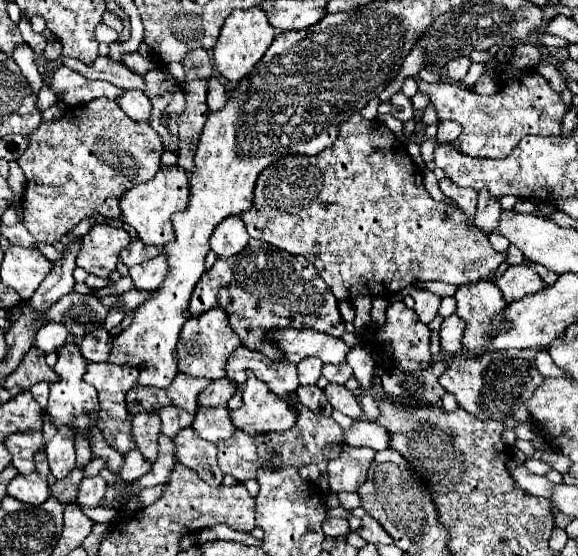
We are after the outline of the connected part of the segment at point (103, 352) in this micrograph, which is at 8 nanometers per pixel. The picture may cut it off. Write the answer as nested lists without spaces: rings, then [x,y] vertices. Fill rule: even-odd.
[[[97,329],[89,335],[85,335],[79,343],[83,357],[89,363],[103,363],[109,359],[109,351],[111,351],[111,335],[105,329]]]

